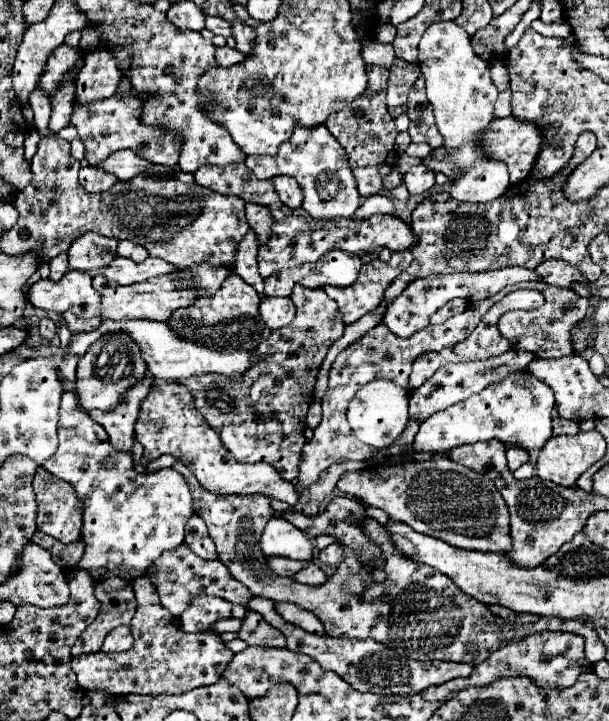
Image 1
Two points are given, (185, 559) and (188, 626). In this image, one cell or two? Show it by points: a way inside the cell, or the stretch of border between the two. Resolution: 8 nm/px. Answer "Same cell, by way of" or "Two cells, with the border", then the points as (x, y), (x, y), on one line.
Two cells, with the border (179, 617), (185, 613), (185, 610), (190, 608), (191, 602), (196, 597), (221, 597), (232, 605)

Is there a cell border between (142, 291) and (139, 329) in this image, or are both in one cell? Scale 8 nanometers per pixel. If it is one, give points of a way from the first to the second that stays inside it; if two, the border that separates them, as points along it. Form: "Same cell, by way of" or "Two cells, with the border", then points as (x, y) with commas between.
Two cells, with the border (102, 319), (108, 319), (108, 321), (125, 321), (136, 319), (166, 321)

